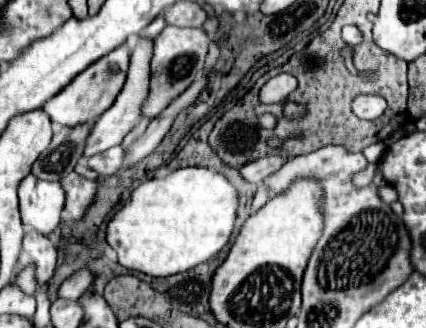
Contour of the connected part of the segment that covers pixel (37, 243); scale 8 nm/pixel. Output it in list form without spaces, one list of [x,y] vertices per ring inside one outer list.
[[[28,233],[22,243],[22,253],[18,259],[16,271],[22,271],[26,265],[36,263],[36,279],[40,285],[46,285],[56,269],[56,245],[38,233]]]

